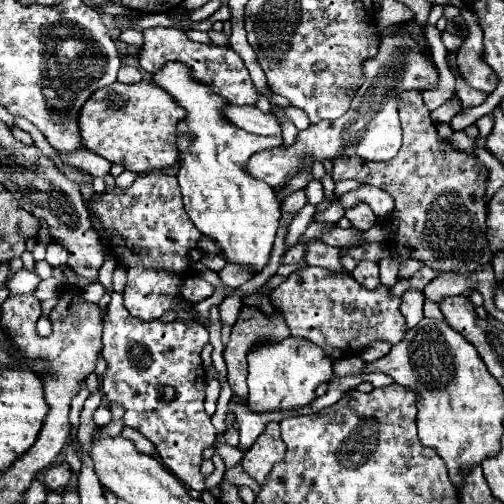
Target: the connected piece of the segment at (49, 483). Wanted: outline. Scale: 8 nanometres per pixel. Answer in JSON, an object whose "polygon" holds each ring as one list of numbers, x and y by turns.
{"polygon":[[64,462,64,464,56,464,56,466,50,466,46,470,46,476,44,476,44,486,48,490,60,490,62,486,66,486,70,480,70,466]]}

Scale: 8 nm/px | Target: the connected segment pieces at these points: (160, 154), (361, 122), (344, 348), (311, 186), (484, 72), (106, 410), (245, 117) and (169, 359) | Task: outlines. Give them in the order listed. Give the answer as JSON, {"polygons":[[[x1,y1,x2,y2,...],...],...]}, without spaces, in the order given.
{"polygons":[[[114,82,96,90,86,100,78,114,78,128,86,150,108,162,122,164,126,170,144,174,168,168,178,160,176,120,180,120,180,116,184,116,184,110,176,108,172,96,166,96,166,92,152,82]],[[404,22,396,24,396,34,382,36,378,44,378,54,370,60,362,62,364,80,362,86,354,92,350,110,330,122,318,122,308,126,306,130,298,132,294,144,290,146,278,146,268,148,262,152,252,154,252,160,248,164,248,172,256,176,258,180,264,180,272,188,278,188,286,182,288,176,310,170,314,162,326,162,336,160,346,152,346,156,360,156,362,160,374,160,374,162,386,162,394,158,402,144,402,128,398,120,398,102,400,94,404,90,434,90,440,84,440,74,434,64,434,58,424,52,424,48,418,44,418,40,406,30]],[[310,266,296,270,272,290,270,300,284,312,292,336,312,340,332,360,360,356,364,348,380,340,394,346,406,334,404,316,400,312,402,296,392,296,390,288,382,284,368,290,348,272,330,272]],[[313,180,308,182,308,185,304,188,306,192,306,198,308,198,308,204,320,204,322,198,324,198,324,188,322,182,318,180]],[[468,22,468,36,464,38,460,50,456,52,456,66,462,72,468,86,490,94,498,80,492,68,488,68,482,60,482,28,478,22]],[[104,402,98,406,98,410,94,412,94,424,96,426,104,426,110,422,110,406]],[[228,106,228,118,232,124,240,124,246,132,256,132,262,136,280,136,282,124,274,114,266,114,256,106]],[[120,292,112,294,112,300,106,310,104,318,104,350,102,356,108,364,102,376,102,394,108,404,122,404,124,406,124,424,138,430,146,436,158,450,160,460,166,464,168,470,176,478,182,480,192,490,204,490,204,476,200,474,202,464,202,450,210,448,216,440,216,430,210,422,210,416,204,410,204,386,206,386,206,372,202,370,200,352,202,346,208,342,208,330,198,324,196,320,174,320,174,322,144,322,140,318,130,316,124,306]]]}

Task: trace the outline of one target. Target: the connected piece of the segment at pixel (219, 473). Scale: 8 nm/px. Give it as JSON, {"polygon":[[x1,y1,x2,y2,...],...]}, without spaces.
{"polygon":[[215,454,211,460,216,469,210,476,208,476,208,478,205,479,205,489,207,490,219,485,223,478,223,474,226,471,222,458,218,454]]}

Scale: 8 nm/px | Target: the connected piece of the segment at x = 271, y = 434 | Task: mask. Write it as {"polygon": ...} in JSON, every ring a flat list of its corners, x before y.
{"polygon":[[268,422,264,432,256,438,256,442,244,452,242,468,244,472,254,478,260,486,264,486,266,476,274,468,274,464,284,462,286,444,280,438,280,424]]}

